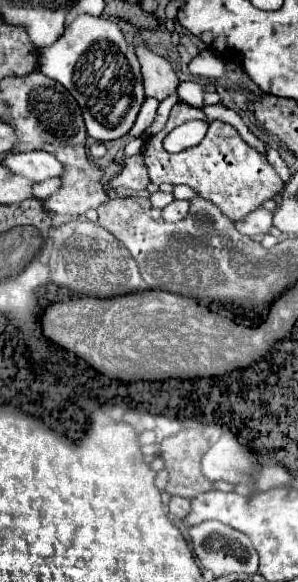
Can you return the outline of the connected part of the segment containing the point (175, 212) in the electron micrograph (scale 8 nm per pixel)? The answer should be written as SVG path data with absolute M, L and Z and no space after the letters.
M173 201L171 205L167 205L167 209L163 211L163 219L169 223L177 223L181 219L185 219L185 215L189 213L189 201Z

